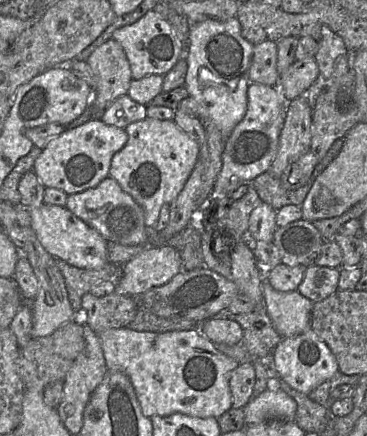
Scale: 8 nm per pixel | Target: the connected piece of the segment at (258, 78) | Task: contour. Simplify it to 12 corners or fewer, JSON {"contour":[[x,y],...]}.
{"contour":[[277,42],[254,45],[250,83],[278,86]]}

